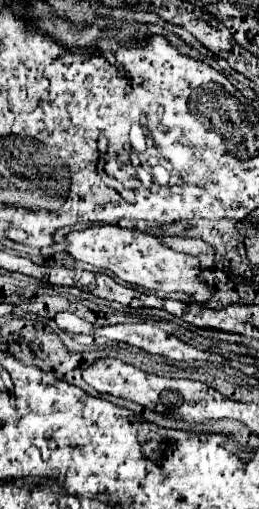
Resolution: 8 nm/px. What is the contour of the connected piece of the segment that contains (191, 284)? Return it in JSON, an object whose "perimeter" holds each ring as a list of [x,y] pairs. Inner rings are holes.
{"perimeter":[[[97,225],[85,231],[73,231],[65,235],[65,241],[71,257],[95,267],[97,271],[113,273],[117,279],[129,285],[161,293],[181,291],[187,293],[197,303],[207,303],[211,297],[209,287],[201,279],[201,265],[197,257],[191,257],[187,253],[177,253],[161,245],[157,237],[143,233],[139,229],[125,229],[119,225]]]}

